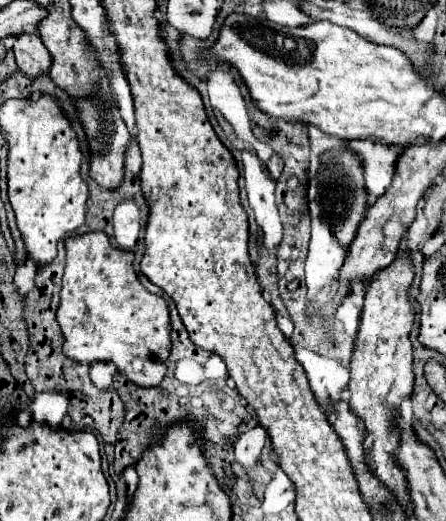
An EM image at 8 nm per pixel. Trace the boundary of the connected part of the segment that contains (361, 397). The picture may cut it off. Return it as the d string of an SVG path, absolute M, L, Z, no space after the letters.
M407 235L399 245L399 253L395 261L383 269L383 273L375 273L375 281L367 285L365 305L361 313L359 331L355 337L355 349L351 357L351 409L359 415L359 419L367 427L367 437L363 441L365 461L373 475L389 487L389 491L401 501L409 503L405 471L395 463L393 451L399 447L399 433L393 431L395 417L399 415L399 405L413 393L413 371L411 371L411 341L409 333L415 323L415 307L409 301L409 287L413 285L413 265L407 255Z

